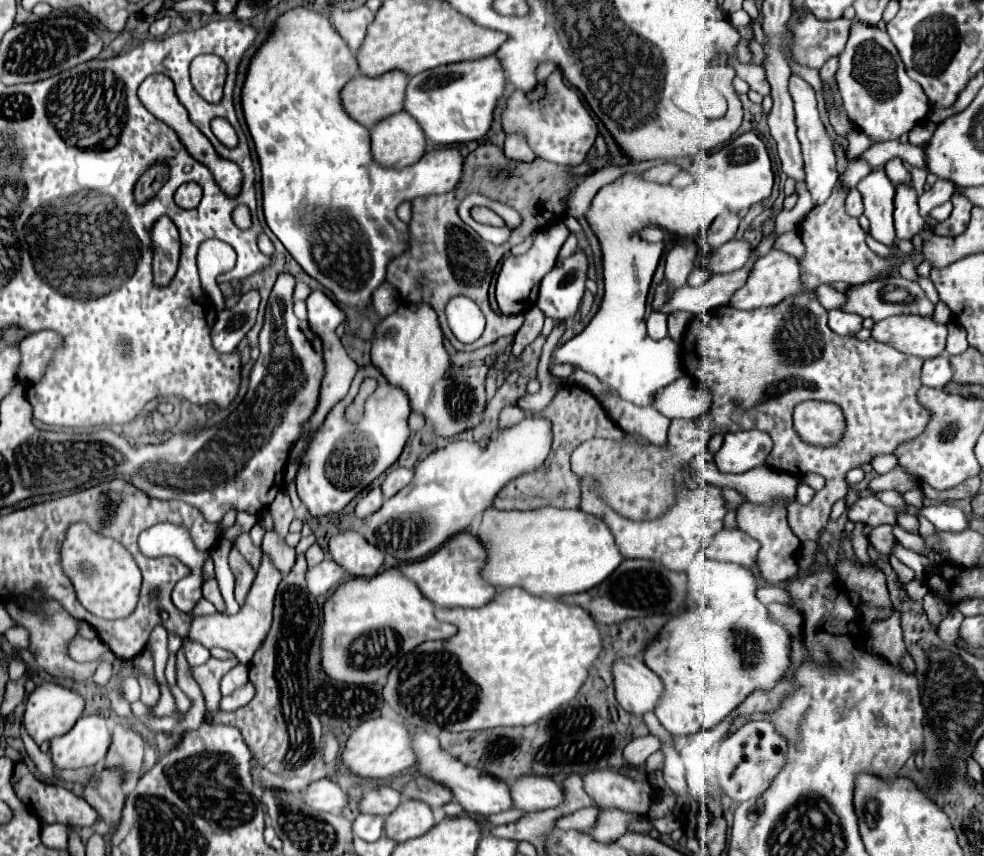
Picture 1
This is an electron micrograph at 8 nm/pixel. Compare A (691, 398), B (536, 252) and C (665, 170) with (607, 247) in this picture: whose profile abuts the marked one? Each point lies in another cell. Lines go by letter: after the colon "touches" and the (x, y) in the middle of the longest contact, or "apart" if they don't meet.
A: touches (663, 387)
B: apart
C: touches (646, 178)

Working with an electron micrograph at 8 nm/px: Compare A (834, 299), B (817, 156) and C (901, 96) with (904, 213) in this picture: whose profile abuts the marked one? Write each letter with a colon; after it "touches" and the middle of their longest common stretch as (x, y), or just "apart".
A: apart
B: apart
C: apart

